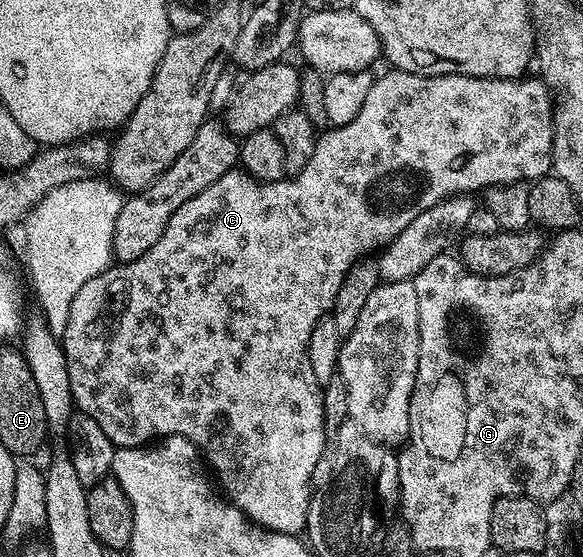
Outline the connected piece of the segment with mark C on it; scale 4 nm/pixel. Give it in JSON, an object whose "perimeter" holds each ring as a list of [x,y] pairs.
{"perimeter":[[[387,70],[384,76],[376,75],[374,79],[372,79],[371,85],[369,86],[369,94],[365,94],[365,106],[361,106],[361,110],[357,114],[357,118],[353,118],[353,122],[328,127],[326,131],[316,139],[313,158],[309,158],[309,162],[305,162],[305,166],[300,172],[294,173],[290,178],[264,182],[253,179],[253,177],[248,176],[247,173],[242,170],[232,170],[226,172],[221,178],[217,178],[217,182],[213,182],[213,186],[201,190],[201,194],[189,198],[189,202],[185,202],[185,206],[181,206],[181,210],[177,210],[173,214],[173,218],[169,218],[169,222],[165,226],[161,238],[157,238],[157,242],[153,242],[153,246],[149,246],[149,250],[145,250],[145,254],[141,254],[141,258],[116,263],[97,278],[89,278],[89,282],[85,282],[85,286],[81,286],[81,290],[77,290],[77,298],[73,298],[73,306],[69,306],[69,322],[65,322],[65,334],[61,338],[65,362],[69,366],[69,382],[72,383],[74,407],[78,409],[80,413],[88,415],[89,418],[93,418],[93,421],[101,426],[106,437],[112,441],[116,448],[138,448],[158,441],[160,438],[169,436],[180,436],[181,438],[191,441],[192,444],[198,446],[202,459],[209,465],[213,476],[213,471],[215,471],[216,477],[214,476],[214,479],[217,481],[217,484],[217,479],[219,479],[220,485],[218,484],[218,487],[225,493],[226,499],[230,500],[231,503],[239,509],[242,515],[248,516],[251,523],[260,524],[263,528],[268,528],[274,532],[280,532],[286,536],[298,537],[307,527],[307,511],[311,505],[311,497],[313,495],[313,487],[311,485],[313,470],[316,469],[318,459],[321,458],[324,448],[328,447],[329,444],[329,433],[326,426],[325,410],[323,409],[324,385],[319,384],[316,375],[313,374],[312,363],[309,360],[309,350],[307,349],[310,335],[313,334],[313,330],[317,326],[319,320],[329,313],[334,306],[335,299],[337,298],[337,290],[341,290],[341,282],[345,282],[345,274],[349,274],[349,270],[353,265],[386,248],[389,242],[393,242],[393,238],[397,238],[397,234],[401,234],[401,230],[405,230],[405,226],[409,226],[409,222],[413,222],[413,218],[418,218],[421,214],[425,214],[425,210],[429,210],[429,206],[437,206],[437,202],[441,202],[450,196],[479,194],[498,184],[534,182],[552,171],[551,147],[553,146],[553,134],[555,133],[553,93],[551,89],[543,83],[542,79],[527,79],[528,78],[496,80],[490,76],[458,76],[457,74],[449,74],[448,76],[422,76],[421,74],[413,74],[412,72]]]}

